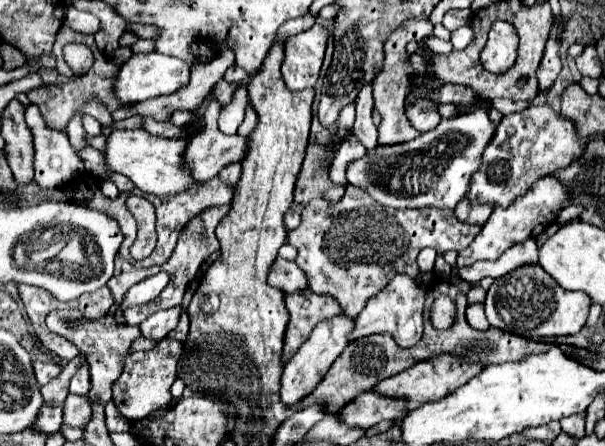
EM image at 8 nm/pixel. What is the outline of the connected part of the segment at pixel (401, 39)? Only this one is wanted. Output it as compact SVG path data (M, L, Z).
M407 20L403 22L395 32L389 34L387 44L385 44L385 60L383 60L383 70L377 74L375 82L373 82L373 100L375 100L375 110L383 116L383 122L379 126L379 138L377 144L379 146L391 146L395 142L409 142L411 138L417 138L419 132L409 124L405 112L403 112L403 100L407 98L407 94L411 92L411 84L415 78L415 70L409 64L409 52L407 52L407 44L409 42L421 42L425 38L431 36L433 24L427 20Z

